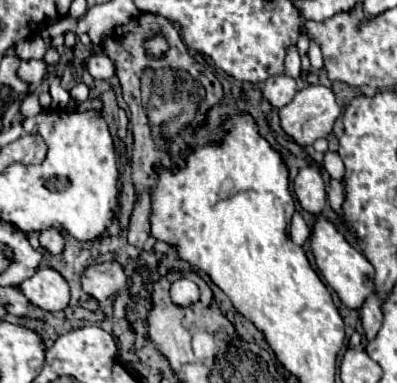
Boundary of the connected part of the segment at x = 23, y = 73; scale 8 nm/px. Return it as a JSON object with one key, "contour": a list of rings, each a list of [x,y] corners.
{"contour":[[[21,61],[19,65],[19,79],[23,79],[29,85],[41,83],[45,77],[45,61]]]}

